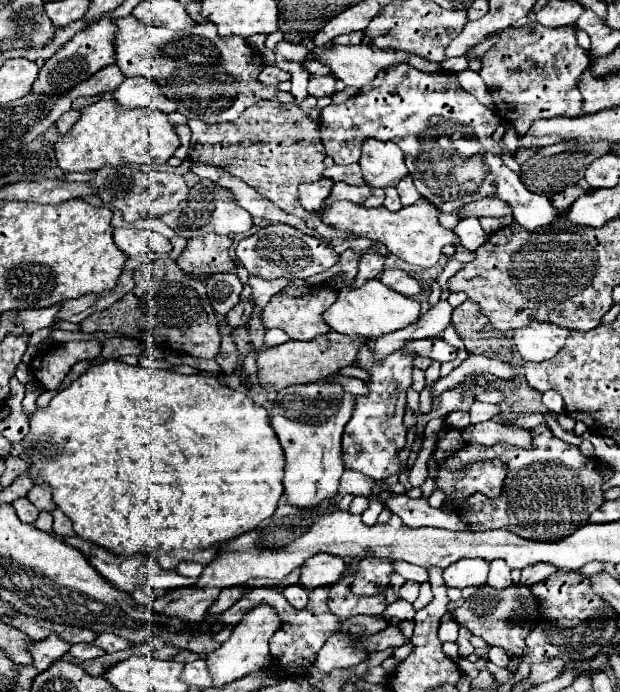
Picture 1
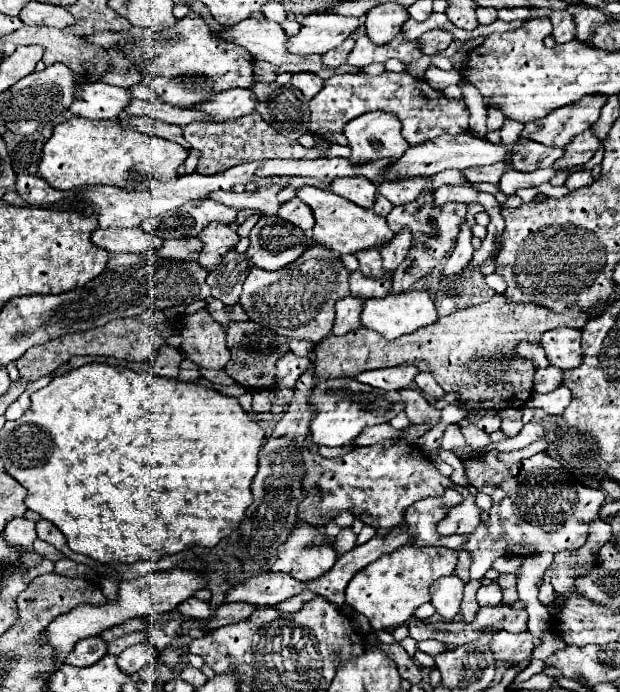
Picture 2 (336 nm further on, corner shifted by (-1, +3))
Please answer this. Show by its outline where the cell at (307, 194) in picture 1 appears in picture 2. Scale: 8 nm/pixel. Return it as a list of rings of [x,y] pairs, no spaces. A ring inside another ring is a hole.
[[[292,198],[292,200],[284,202],[278,208],[278,216],[286,222],[292,222],[294,226],[300,226],[304,232],[310,232],[314,228],[312,210],[300,198]]]

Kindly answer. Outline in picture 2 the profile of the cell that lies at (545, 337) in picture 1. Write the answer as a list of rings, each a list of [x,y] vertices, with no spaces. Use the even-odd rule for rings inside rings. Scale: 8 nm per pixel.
[[[554,328],[542,336],[542,348],[546,350],[548,362],[556,368],[570,370],[580,366],[582,348],[580,348],[580,330],[576,328]]]

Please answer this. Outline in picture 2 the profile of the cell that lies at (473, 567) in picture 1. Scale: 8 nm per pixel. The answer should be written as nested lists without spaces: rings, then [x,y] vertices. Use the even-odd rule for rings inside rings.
[[[454,574],[440,578],[430,586],[430,602],[444,620],[450,622],[458,616],[462,590],[464,590],[464,584]]]

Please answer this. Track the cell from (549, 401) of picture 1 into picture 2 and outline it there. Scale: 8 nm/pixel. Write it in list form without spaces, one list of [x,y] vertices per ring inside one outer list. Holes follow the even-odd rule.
[[[560,386],[554,392],[548,392],[544,396],[534,394],[526,402],[526,408],[542,408],[548,414],[562,414],[566,410],[566,406],[570,404],[570,400],[572,400],[572,392],[566,386]]]

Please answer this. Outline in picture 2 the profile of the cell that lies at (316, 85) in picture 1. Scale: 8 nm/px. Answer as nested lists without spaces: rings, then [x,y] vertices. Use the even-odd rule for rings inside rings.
[[[300,72],[300,74],[292,74],[290,84],[294,88],[298,88],[310,100],[310,98],[314,98],[320,92],[324,80],[318,74],[312,74],[312,72]]]

